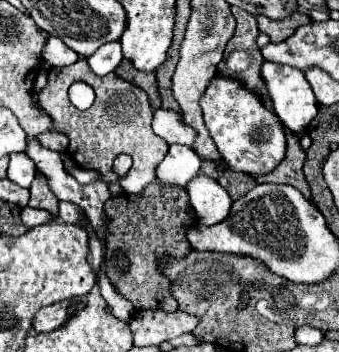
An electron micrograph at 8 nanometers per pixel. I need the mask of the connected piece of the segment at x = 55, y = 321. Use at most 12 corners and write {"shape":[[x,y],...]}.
{"shape":[[73,300],[39,310],[33,330],[45,334],[61,328],[73,314]]}

